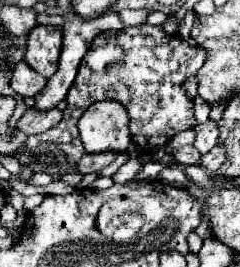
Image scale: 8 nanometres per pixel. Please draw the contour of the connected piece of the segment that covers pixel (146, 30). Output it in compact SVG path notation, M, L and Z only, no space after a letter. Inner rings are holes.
M150 24L124 28L120 32L104 32L98 42L100 46L92 46L82 60L76 80L66 96L68 106L64 110L62 122L54 126L50 132L28 136L26 146L30 150L34 150L42 142L62 142L64 144L64 142L78 138L76 124L80 116L92 102L98 102L98 100L120 100L126 106L128 116L130 116L132 140L136 148L144 154L158 150L176 132L196 126L192 98L180 88L180 84L188 76L194 76L200 70L206 58L204 50L192 48L186 40L166 38L162 32L162 26L150 26ZM108 36L116 36L116 42L122 46L122 52L126 50L124 58L118 60L118 64L112 64L116 60L116 44L106 40ZM102 74L104 76L100 76Z

